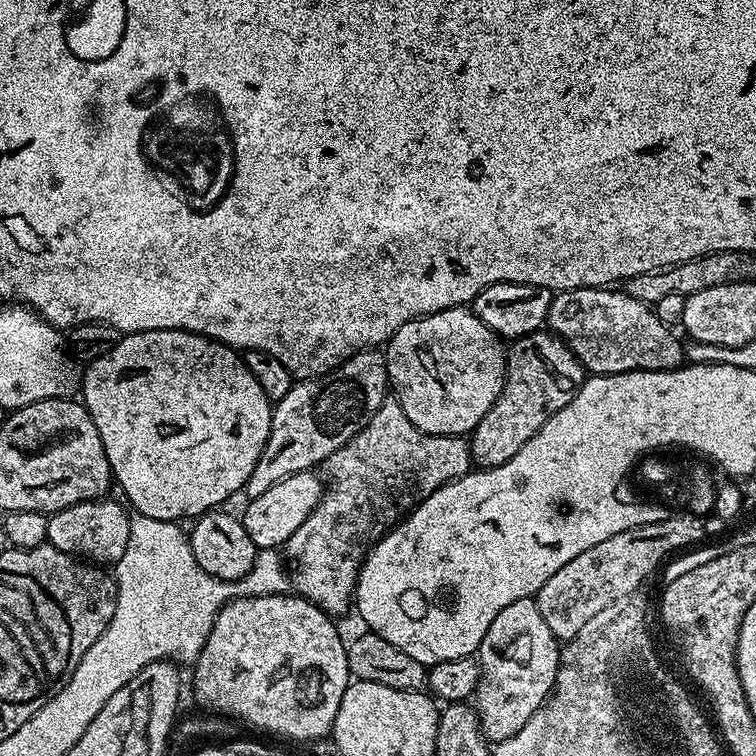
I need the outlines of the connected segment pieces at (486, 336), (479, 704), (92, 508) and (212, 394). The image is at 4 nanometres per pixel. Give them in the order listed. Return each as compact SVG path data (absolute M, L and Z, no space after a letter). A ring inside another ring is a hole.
M457 306L443 308L440 312L432 312L428 316L418 316L414 320L406 322L406 326L402 326L388 339L386 351L384 352L384 361L388 364L388 382L391 391L402 406L402 410L406 410L406 418L410 418L410 422L414 422L414 426L418 426L418 430L435 436L467 437L476 429L478 422L482 422L482 418L486 418L486 410L490 410L490 406L494 406L494 402L502 390L504 369L506 367L506 344L501 337L491 332L471 310L464 306Z
M529 598L510 602L510 606L498 613L494 622L490 622L490 630L486 630L486 638L482 638L480 643L478 661L480 684L474 693L474 707L477 716L480 717L480 729L485 737L489 741L499 742L529 727L533 723L532 715L545 707L555 686L562 661L562 648L550 626L546 626L546 618L542 618L535 599Z
M112 499L78 502L74 506L51 513L48 516L47 543L53 544L67 556L75 556L93 565L114 566L122 558L122 554L126 554L126 542L130 542L132 516L119 499Z
M163 328L149 332L129 332L121 335L120 341L110 350L110 354L102 354L102 358L91 361L88 369L82 372L82 403L84 408L94 418L94 426L98 426L98 434L102 438L102 446L106 450L106 458L110 462L112 479L124 491L123 499L133 509L146 518L159 520L175 520L203 516L221 507L223 500L231 498L235 492L243 489L244 483L254 474L254 466L258 466L258 458L266 446L266 438L270 438L270 422L272 421L273 401L262 394L262 386L258 386L254 374L246 366L243 355L227 344L220 344L211 340L209 336L202 336L198 332L186 332L182 328Z

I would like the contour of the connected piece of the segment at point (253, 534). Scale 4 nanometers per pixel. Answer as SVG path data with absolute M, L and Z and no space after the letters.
M315 471L299 472L290 474L290 478L282 478L282 482L274 482L270 490L258 494L258 498L248 500L245 503L242 519L246 534L250 534L250 542L254 542L257 550L262 548L283 549L284 544L310 518L310 514L318 506L318 502L324 496L325 481L316 477Z

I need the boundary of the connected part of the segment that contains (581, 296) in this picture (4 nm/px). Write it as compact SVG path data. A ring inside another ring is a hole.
M582 287L555 293L546 324L553 335L567 342L568 348L591 375L612 376L614 373L637 372L639 369L674 369L681 367L686 358L685 345L672 332L674 330L658 318L653 307L632 298L620 288Z

